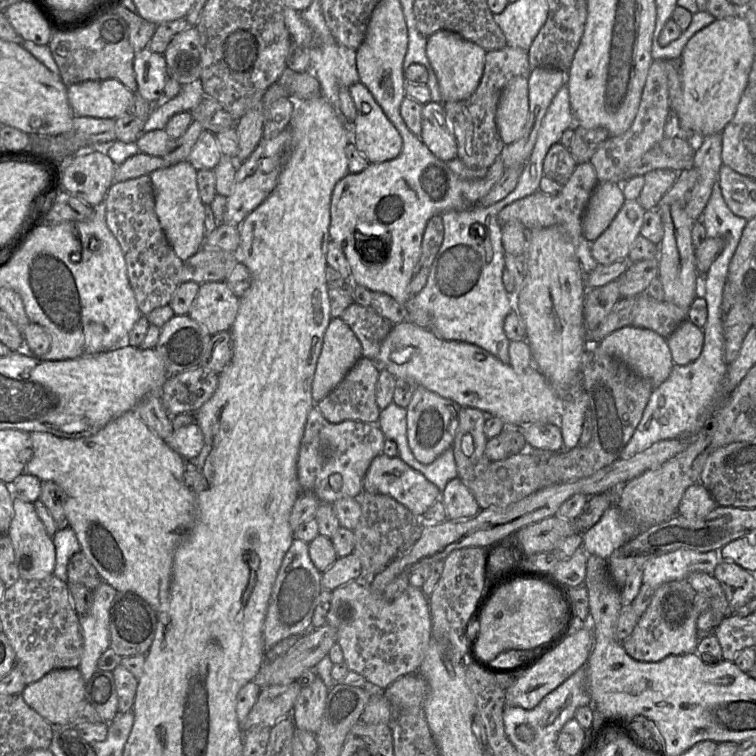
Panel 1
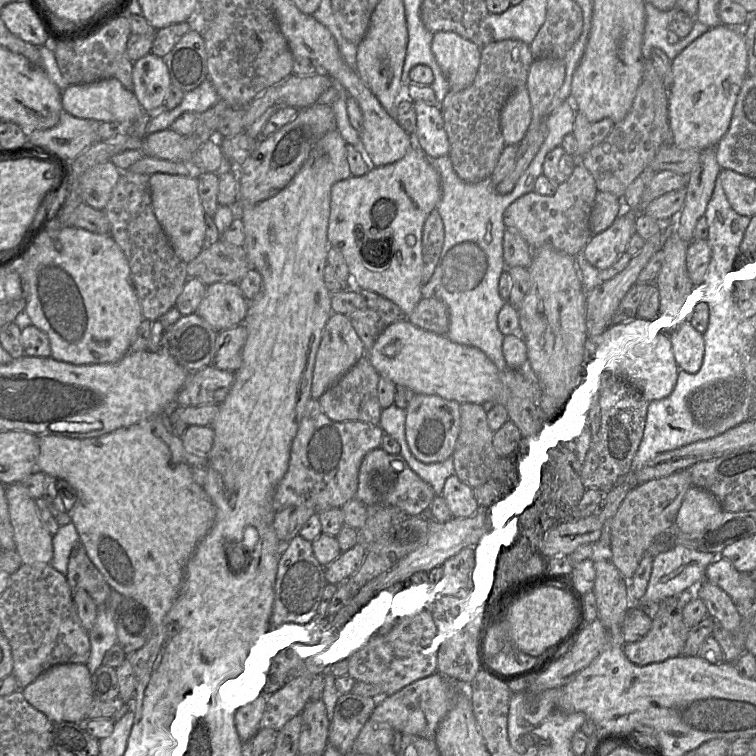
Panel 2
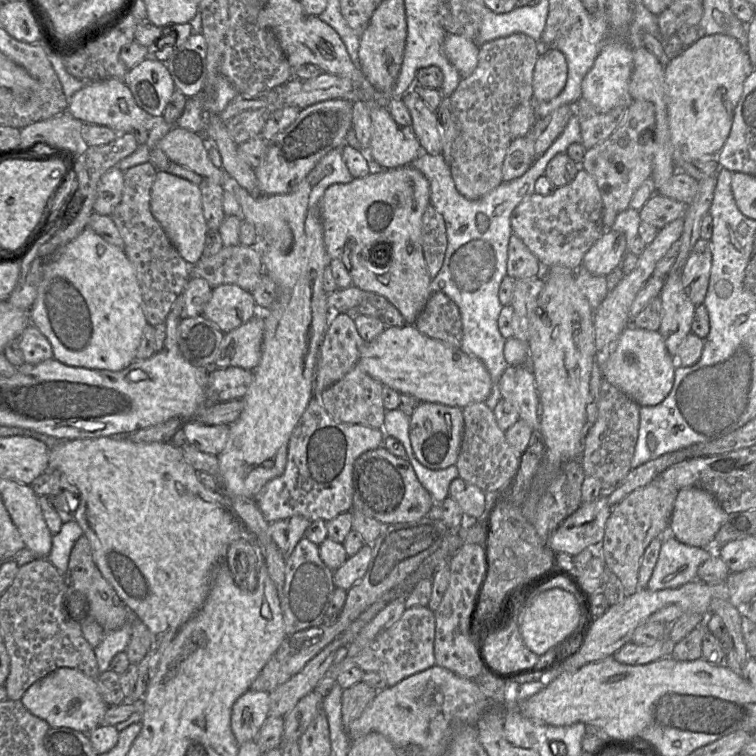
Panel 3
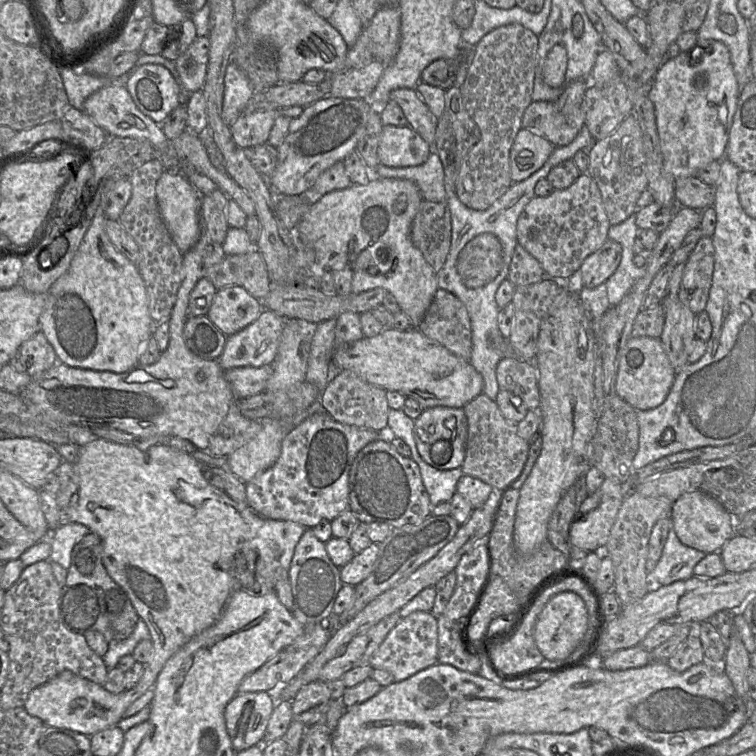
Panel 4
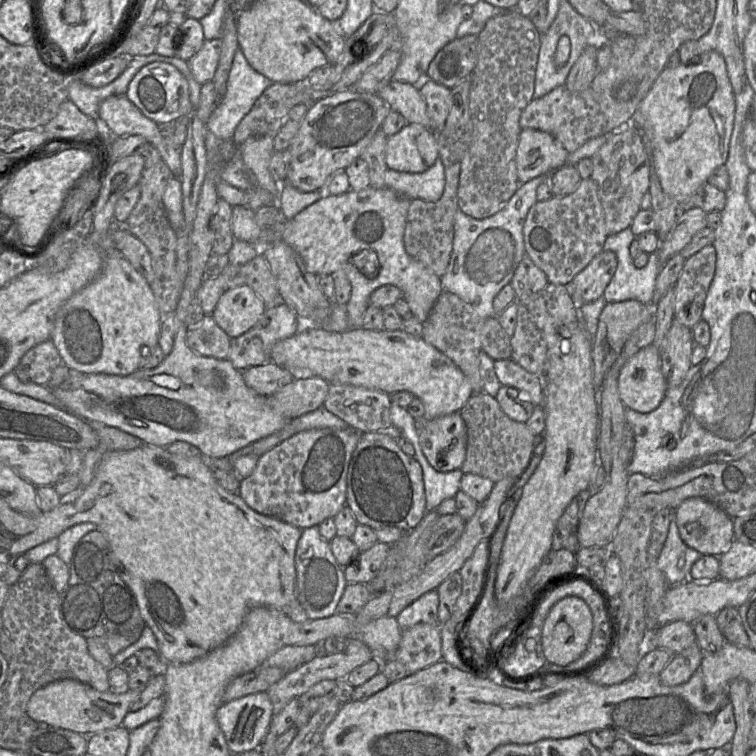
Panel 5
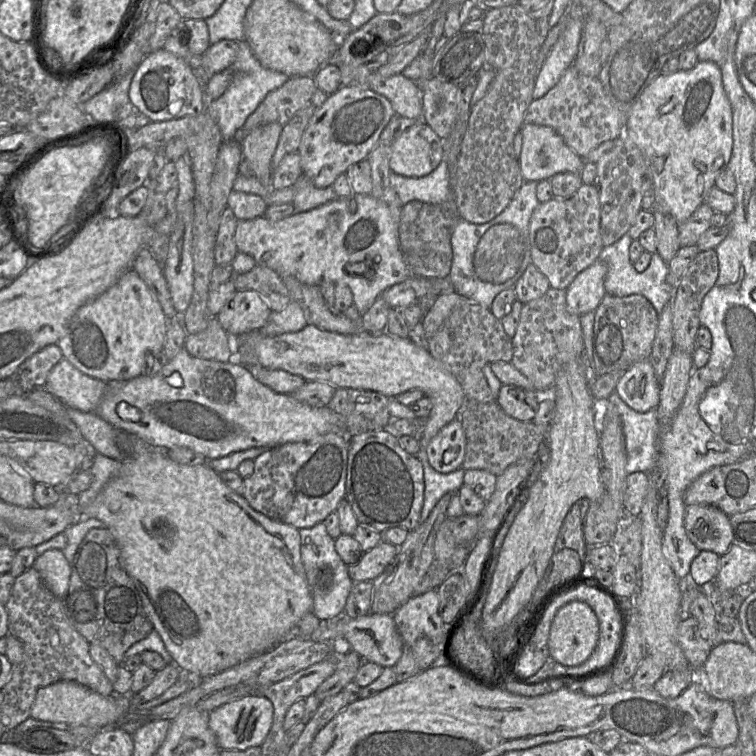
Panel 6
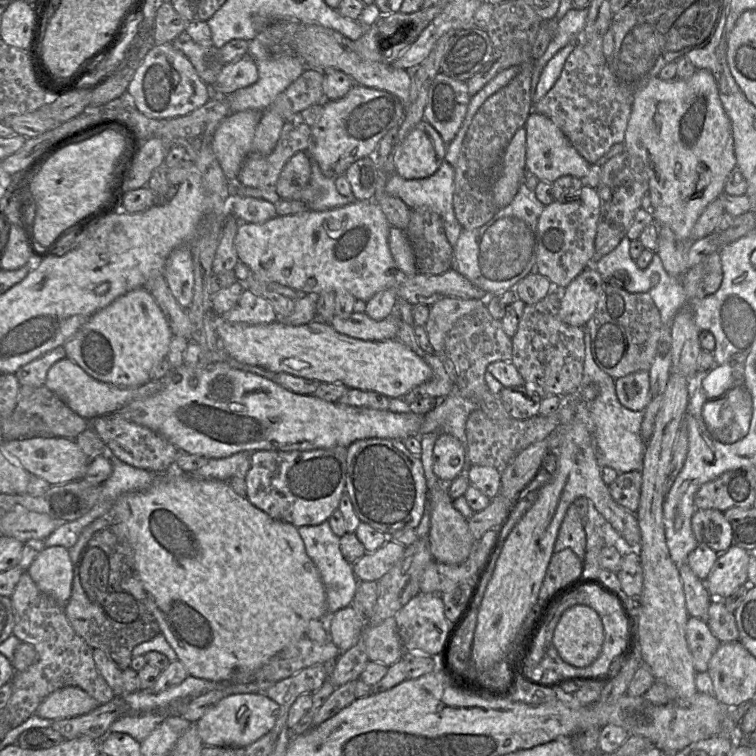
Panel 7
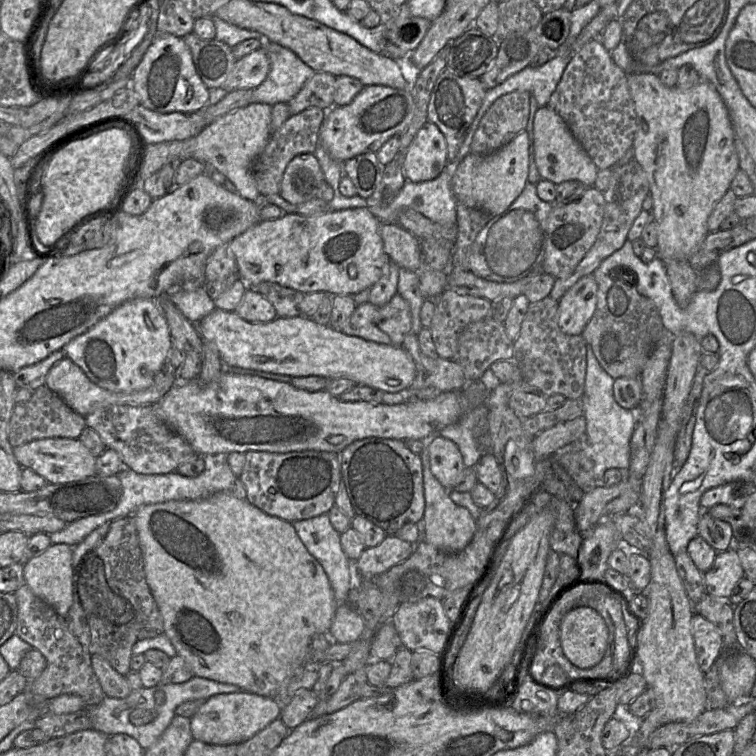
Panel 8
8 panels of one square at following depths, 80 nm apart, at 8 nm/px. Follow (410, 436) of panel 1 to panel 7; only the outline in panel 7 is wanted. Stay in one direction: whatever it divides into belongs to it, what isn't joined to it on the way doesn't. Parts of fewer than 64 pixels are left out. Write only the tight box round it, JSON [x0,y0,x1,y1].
[432,433,465,482]

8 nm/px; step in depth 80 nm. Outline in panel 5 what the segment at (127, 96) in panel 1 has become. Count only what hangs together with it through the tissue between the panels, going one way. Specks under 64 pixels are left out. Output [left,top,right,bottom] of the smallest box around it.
[99,94,181,181]

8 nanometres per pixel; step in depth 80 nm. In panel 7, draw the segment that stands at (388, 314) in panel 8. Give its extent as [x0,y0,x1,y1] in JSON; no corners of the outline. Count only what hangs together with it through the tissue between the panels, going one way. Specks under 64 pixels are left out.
[328,306,402,341]

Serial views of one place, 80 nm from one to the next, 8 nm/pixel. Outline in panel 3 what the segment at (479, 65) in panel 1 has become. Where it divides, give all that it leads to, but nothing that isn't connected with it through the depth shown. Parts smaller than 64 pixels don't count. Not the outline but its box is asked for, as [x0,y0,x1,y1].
[443,33,479,78]

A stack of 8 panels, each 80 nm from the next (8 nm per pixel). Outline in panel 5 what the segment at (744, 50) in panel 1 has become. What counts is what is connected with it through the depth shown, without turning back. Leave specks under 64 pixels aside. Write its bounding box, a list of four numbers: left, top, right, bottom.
[630,51,735,211]

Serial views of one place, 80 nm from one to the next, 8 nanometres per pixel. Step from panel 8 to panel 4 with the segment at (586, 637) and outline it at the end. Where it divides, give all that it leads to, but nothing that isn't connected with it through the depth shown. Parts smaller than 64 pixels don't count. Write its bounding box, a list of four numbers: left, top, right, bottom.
[534,592,588,661]

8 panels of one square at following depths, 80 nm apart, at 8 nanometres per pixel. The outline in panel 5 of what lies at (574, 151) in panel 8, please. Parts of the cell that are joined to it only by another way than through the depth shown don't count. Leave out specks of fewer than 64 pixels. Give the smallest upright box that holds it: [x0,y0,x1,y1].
[516,129,568,184]

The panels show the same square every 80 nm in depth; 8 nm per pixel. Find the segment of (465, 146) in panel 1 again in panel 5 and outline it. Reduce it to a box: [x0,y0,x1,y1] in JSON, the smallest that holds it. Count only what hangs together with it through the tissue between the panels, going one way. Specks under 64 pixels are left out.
[457,9,541,219]

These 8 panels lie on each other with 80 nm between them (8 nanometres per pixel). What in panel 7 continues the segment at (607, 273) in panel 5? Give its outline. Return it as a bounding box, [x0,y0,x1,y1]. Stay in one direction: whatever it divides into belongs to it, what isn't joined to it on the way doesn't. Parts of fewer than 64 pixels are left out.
[560,265,602,327]

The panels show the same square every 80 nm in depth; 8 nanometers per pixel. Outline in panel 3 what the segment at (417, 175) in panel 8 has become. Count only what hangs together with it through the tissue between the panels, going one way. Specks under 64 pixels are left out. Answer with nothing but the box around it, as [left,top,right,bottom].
[364,101,421,169]

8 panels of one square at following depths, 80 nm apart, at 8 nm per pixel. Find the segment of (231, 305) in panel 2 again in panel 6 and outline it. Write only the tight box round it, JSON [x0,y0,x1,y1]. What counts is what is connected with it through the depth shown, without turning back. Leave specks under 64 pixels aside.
[216,290,272,338]

